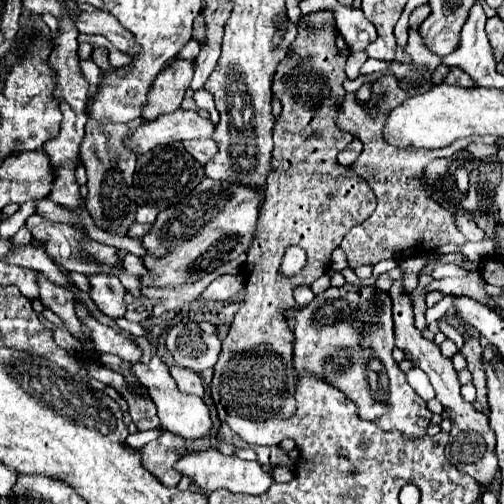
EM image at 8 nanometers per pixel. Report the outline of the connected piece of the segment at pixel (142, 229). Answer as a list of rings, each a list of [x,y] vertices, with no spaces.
[[[133,222],[131,228],[127,230],[127,236],[129,236],[129,238],[137,238],[137,240],[141,240],[145,234],[149,234],[151,226],[153,226],[153,224],[139,224],[139,222]]]

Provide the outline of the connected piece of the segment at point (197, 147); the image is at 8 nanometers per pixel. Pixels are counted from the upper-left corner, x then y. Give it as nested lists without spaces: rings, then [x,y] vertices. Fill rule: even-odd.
[[[191,140],[191,142],[183,142],[183,146],[201,164],[207,164],[219,150],[219,144],[215,140]]]

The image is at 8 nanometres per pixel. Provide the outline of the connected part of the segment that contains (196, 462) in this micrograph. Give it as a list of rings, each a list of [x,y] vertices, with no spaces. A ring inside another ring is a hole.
[[[215,448],[205,450],[205,452],[197,452],[197,454],[185,454],[183,458],[179,458],[175,468],[181,474],[189,476],[207,494],[213,492],[213,490],[219,490],[219,488],[227,488],[231,492],[243,492],[243,494],[261,496],[261,494],[265,494],[269,490],[271,484],[275,484],[273,472],[263,470],[263,466],[259,462],[247,462],[247,460],[241,460],[239,456],[223,456]]]

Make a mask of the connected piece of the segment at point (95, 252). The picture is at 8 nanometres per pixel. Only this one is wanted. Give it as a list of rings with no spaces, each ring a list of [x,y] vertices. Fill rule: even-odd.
[[[31,214],[25,222],[25,226],[29,228],[33,240],[37,240],[43,250],[49,254],[49,258],[59,264],[65,266],[71,272],[81,272],[85,276],[95,276],[95,274],[109,274],[109,276],[117,276],[119,272],[123,272],[123,258],[115,252],[113,246],[105,246],[99,244],[97,240],[89,238],[81,228],[73,226],[73,224],[57,224],[51,222],[39,214]]]

